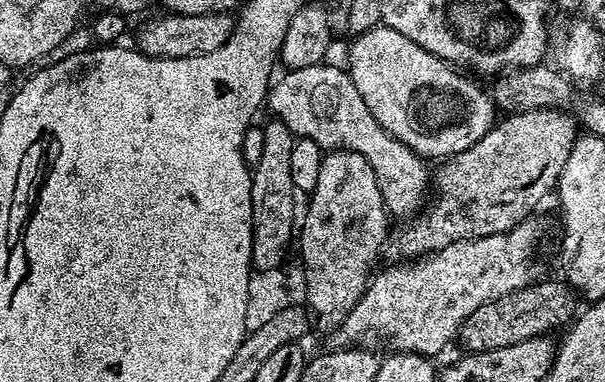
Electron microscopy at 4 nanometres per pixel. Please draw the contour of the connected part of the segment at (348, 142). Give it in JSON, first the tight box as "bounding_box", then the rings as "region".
{"bounding_box":[267,62,431,216],"region":[[[321,62],[310,68],[286,70],[281,80],[270,86],[267,96],[267,111],[278,119],[298,139],[310,139],[319,145],[322,152],[335,150],[354,151],[367,157],[367,165],[375,169],[377,184],[390,216],[405,215],[431,187],[431,167],[410,147],[403,145],[371,117],[367,101],[359,97],[348,70],[331,68]]]}

